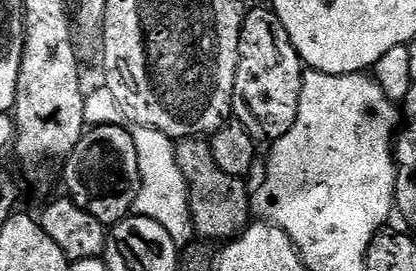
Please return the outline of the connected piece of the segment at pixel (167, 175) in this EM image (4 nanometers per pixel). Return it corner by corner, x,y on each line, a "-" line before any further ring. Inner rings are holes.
141,124
131,125
134,146
138,150
138,170
140,171
140,193
134,205
135,215
154,218
166,234
174,238
178,246
185,246
194,240
192,207
188,204
188,183
182,178
178,166
176,144
171,136
153,128
143,128

